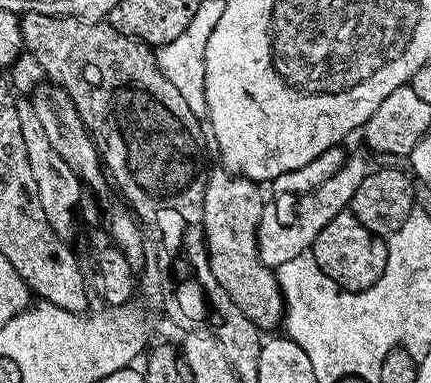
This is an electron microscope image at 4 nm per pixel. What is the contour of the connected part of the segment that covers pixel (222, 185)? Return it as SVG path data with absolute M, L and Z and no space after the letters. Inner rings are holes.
M225 167L211 171L206 177L206 193L202 199L202 230L205 247L210 247L210 272L215 284L224 293L229 303L240 306L240 310L260 330L274 328L283 323L284 301L278 285L275 269L264 266L258 256L258 223L264 211L262 192L257 183L246 179L245 176L231 174Z

